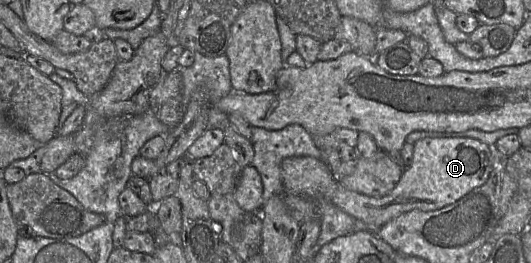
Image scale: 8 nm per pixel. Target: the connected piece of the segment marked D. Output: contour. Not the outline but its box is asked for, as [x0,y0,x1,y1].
[280,137,492,228]

